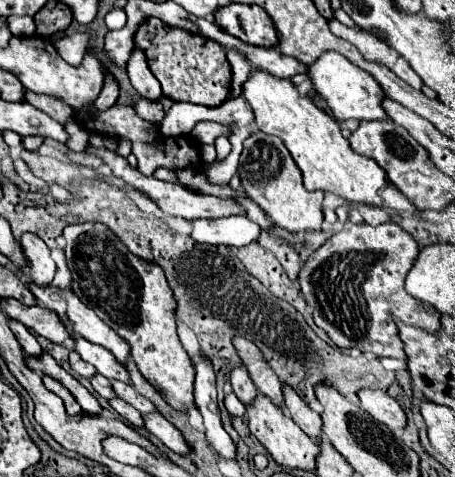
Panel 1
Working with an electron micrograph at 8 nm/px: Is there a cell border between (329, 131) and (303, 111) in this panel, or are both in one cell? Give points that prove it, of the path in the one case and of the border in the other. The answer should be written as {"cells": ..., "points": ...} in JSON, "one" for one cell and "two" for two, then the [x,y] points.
{"cells":"one","points":[[314,125]]}

